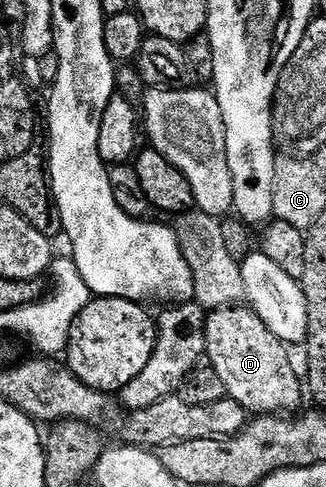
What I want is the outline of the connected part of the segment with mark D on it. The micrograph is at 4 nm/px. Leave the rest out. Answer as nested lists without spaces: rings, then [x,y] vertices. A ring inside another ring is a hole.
[[[251,306],[213,310],[207,316],[204,333],[207,362],[218,369],[218,377],[228,390],[227,398],[238,401],[249,413],[292,413],[304,395],[306,399],[301,376],[296,376],[296,367],[288,356],[289,348],[263,324]]]

